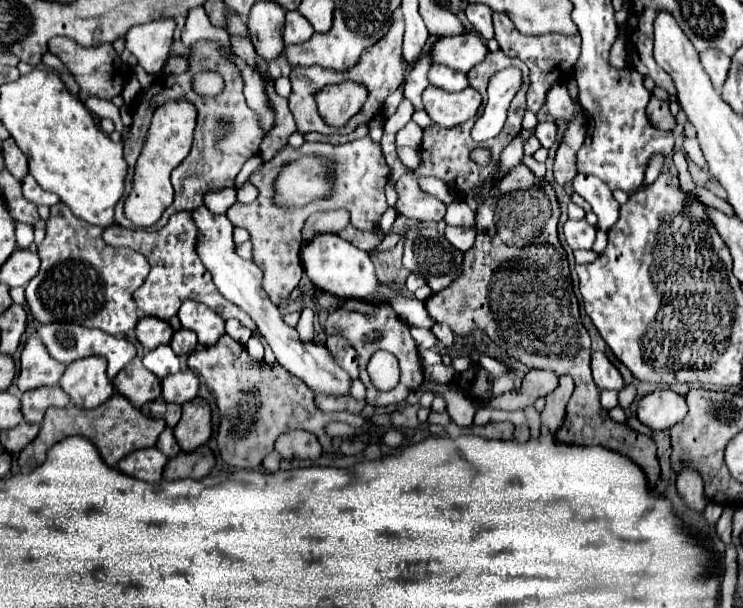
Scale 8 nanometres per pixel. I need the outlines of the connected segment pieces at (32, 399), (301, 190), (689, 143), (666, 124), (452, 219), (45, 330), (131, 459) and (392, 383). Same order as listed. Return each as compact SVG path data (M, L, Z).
M38 387L22 395L22 415L28 423L40 423L48 407L66 407L70 397L60 387Z
M306 157L285 165L274 187L278 191L275 203L286 207L302 207L318 197L326 197L330 193L330 185L326 181L326 163L316 157Z
M684 137L684 151L686 151L686 155L688 155L696 165L700 165L700 167L706 165L706 161L704 161L704 157L702 157L702 151L700 151L700 147L698 147L698 139L696 139L696 137Z
M650 97L650 103L646 107L646 115L648 115L648 121L656 127L656 129L662 129L662 131L670 131L674 129L676 121L674 117L670 115L670 109L668 109L668 103L658 99L658 97Z
M454 201L447 206L444 221L452 226L473 227L475 226L475 212L465 201Z
M50 323L50 325L38 325L36 329L38 337L42 339L42 343L46 345L48 353L60 361L60 363L72 363L76 359L82 359L82 357L90 357L90 355L102 355L108 359L108 377L114 379L116 373L120 369L124 369L134 357L136 357L136 351L134 351L134 345L124 339L124 337L114 337L114 335L106 335L102 331L96 331L96 329L86 329L82 325L74 325L74 323Z
M150 447L150 449L138 449L130 455L126 455L118 463L118 469L122 473L142 479L146 483L158 483L162 479L162 469L164 469L166 461L168 461L166 455L162 455L156 447Z
M378 351L372 355L372 359L368 363L368 373L370 373L372 383L380 391L394 389L398 385L398 379L400 379L398 359L386 351Z

